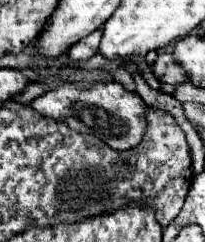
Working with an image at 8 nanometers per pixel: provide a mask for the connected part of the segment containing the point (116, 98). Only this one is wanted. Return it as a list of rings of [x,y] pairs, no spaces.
[[[63,83],[55,91],[47,91],[45,95],[37,97],[31,107],[45,115],[47,119],[55,119],[65,123],[69,129],[95,135],[113,149],[129,149],[135,147],[145,131],[145,103],[137,93],[125,91],[119,83],[93,83],[91,87],[83,87],[79,83]]]

